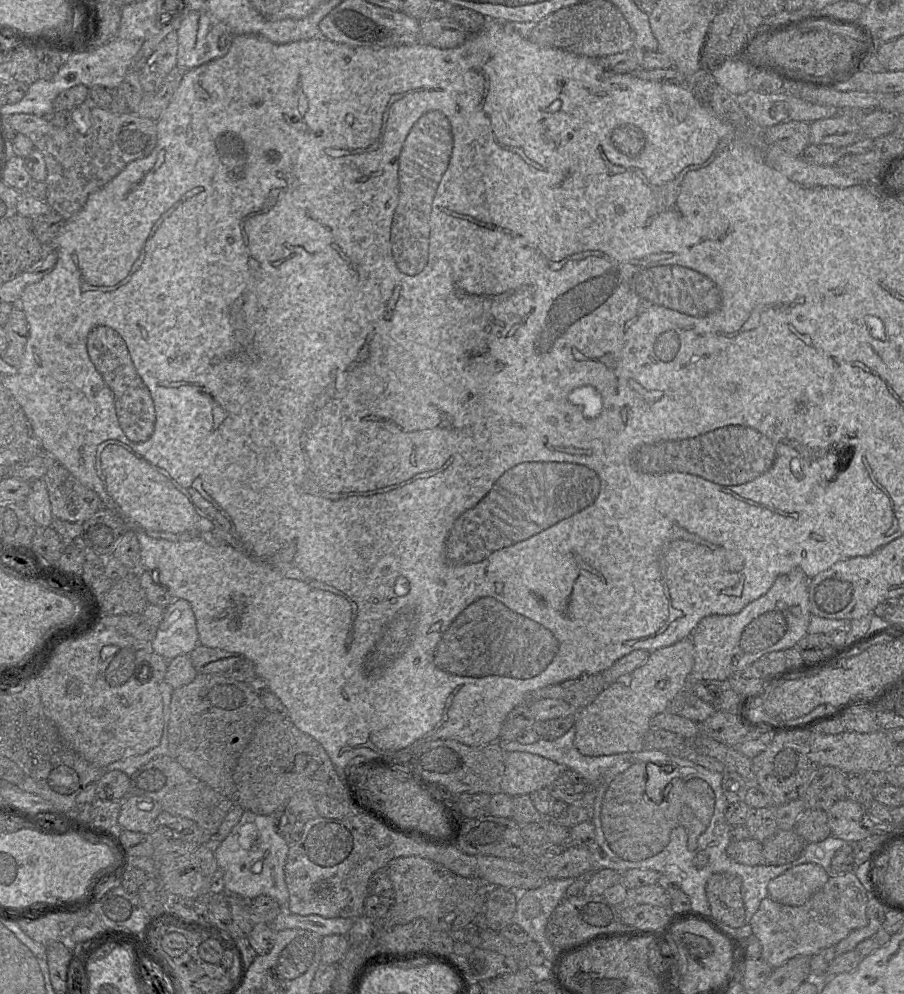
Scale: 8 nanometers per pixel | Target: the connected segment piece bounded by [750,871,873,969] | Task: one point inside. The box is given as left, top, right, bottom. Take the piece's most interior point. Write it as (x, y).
(840, 907)

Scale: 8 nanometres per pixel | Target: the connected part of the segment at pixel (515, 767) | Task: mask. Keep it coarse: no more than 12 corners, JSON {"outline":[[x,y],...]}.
{"outline":[[528,752],[505,753],[501,792],[548,788],[566,769]]}

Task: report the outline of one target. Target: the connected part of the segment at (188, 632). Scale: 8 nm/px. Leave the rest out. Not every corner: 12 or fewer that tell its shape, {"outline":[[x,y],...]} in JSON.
{"outline":[[188,601],[165,608],[150,645],[168,661],[199,645]]}

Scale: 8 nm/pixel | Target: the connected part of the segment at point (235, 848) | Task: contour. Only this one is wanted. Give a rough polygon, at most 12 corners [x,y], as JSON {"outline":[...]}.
{"outline":[[245,810],[215,850],[225,891],[287,908],[290,844]]}

